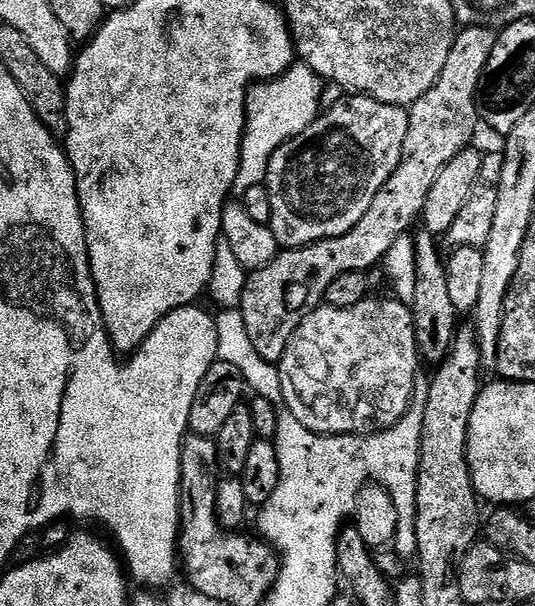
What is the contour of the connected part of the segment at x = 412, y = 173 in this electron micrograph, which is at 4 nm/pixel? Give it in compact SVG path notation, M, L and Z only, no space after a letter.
M461 29L461 32L454 37L453 44L451 44L451 39L447 47L447 59L443 61L443 73L439 73L435 85L431 85L431 89L427 89L427 93L423 93L423 97L419 97L419 101L415 101L412 107L408 108L409 128L403 141L401 160L395 171L391 173L389 180L383 185L383 189L375 193L375 201L371 201L371 209L367 209L367 213L359 217L359 225L355 225L339 237L324 239L311 244L310 247L282 250L266 267L260 267L258 271L252 272L246 278L239 308L251 345L263 361L272 365L281 362L283 353L297 331L298 325L310 311L322 306L327 293L327 285L331 285L335 277L352 271L369 273L369 270L385 254L389 255L392 252L397 240L410 232L409 226L413 222L416 224L422 218L421 210L424 208L424 201L436 177L447 165L447 161L451 161L451 157L455 157L460 151L470 146L469 138L472 137L473 130L479 127L477 87L481 84L481 74L487 65L487 57L493 48L494 38L494 32L489 29Z

